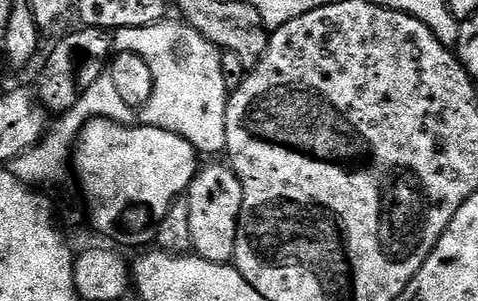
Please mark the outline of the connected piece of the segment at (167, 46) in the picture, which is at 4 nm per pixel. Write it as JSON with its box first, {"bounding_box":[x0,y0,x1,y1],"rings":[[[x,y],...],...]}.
{"bounding_box":[114,19,227,154],"rings":[[[164,19],[154,21],[145,27],[129,27],[114,34],[114,48],[118,52],[132,52],[139,55],[149,65],[153,75],[153,91],[147,103],[140,108],[140,122],[144,125],[157,126],[159,129],[173,131],[188,141],[200,154],[222,154],[227,147],[225,139],[225,119],[227,118],[227,98],[221,69],[221,50],[211,45],[199,32],[178,20]]]}

